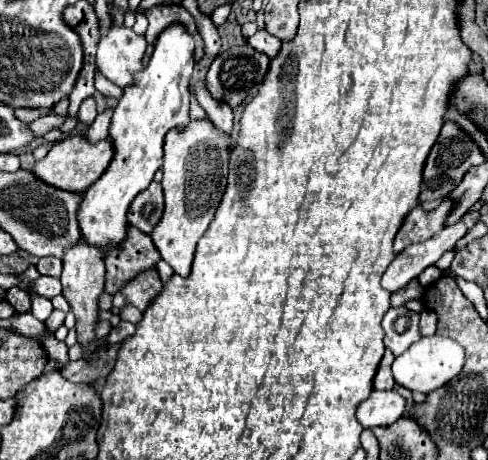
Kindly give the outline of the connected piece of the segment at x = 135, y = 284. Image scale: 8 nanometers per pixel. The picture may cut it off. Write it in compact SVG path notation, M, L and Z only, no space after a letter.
M146 270L136 280L124 284L122 294L128 298L128 302L132 306L136 306L144 312L148 308L148 302L152 302L152 298L160 290L162 290L162 282L158 278L158 272L156 270Z

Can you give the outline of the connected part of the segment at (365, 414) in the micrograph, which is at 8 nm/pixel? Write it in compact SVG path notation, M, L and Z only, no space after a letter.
M376 392L360 402L356 410L356 418L364 428L374 428L374 426L390 426L404 414L404 398L396 392Z

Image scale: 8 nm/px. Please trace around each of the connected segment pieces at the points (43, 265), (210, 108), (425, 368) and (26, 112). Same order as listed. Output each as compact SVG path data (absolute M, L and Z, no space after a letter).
M40 258L36 268L38 268L38 272L42 276L60 278L60 274L62 274L62 260L60 258Z
M204 82L194 84L194 88L196 88L196 98L198 98L200 106L206 110L210 122L212 122L218 130L232 134L232 124L234 124L234 122L232 122L232 120L234 120L232 108L230 108L226 102L214 100L214 98L208 94L208 90L204 88Z
M434 334L430 338L420 338L402 356L398 356L392 364L392 374L398 386L430 394L430 390L438 390L440 386L450 382L456 374L460 374L462 366L464 366L464 348L452 338Z
M17 108L14 110L15 116L24 123L31 123L43 115L51 112L52 109L30 109L30 108Z

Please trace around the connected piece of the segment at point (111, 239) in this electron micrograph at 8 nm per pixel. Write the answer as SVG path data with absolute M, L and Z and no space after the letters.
M168 26L156 40L154 54L148 66L134 74L136 84L124 88L124 96L120 98L112 120L108 140L112 142L114 156L100 180L96 180L86 194L82 194L82 202L78 206L78 226L82 238L100 248L104 254L112 248L118 248L126 240L126 212L130 202L146 190L162 166L162 144L164 136L172 128L188 126L188 106L190 106L190 76L194 68L194 38L180 26Z

